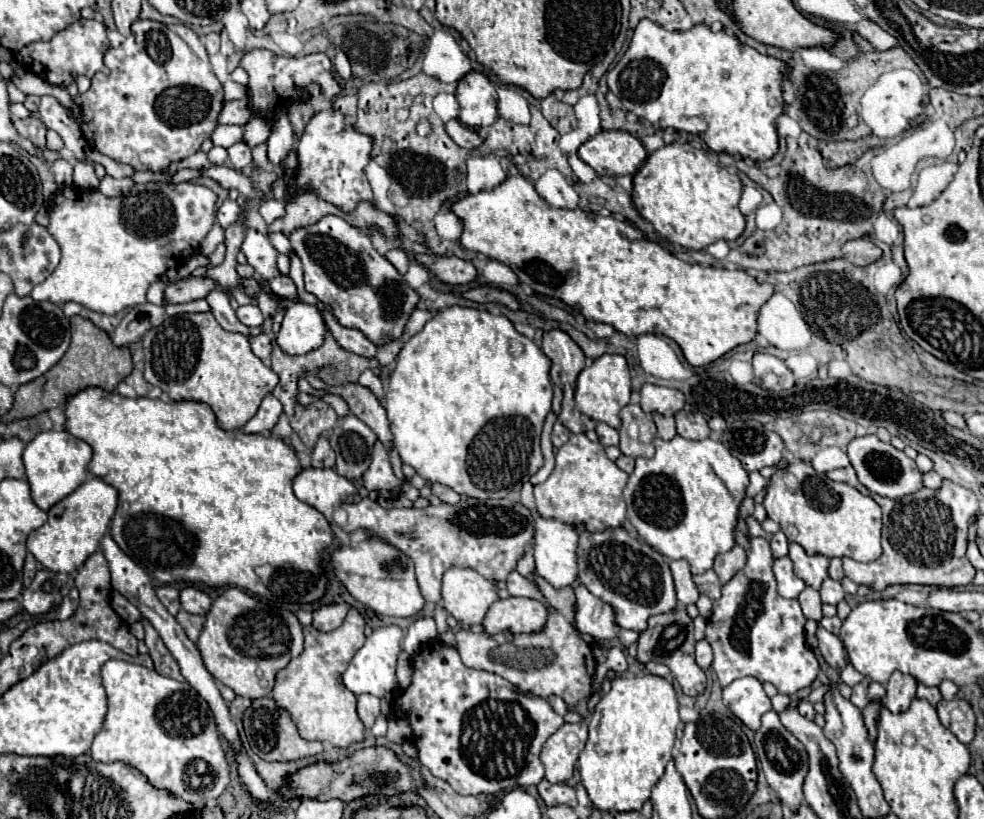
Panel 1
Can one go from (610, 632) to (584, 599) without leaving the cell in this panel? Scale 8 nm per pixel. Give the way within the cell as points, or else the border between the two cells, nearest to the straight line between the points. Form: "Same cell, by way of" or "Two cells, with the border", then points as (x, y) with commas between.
Same cell, by way of (588, 625)

